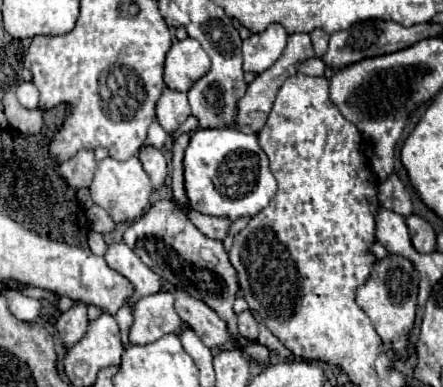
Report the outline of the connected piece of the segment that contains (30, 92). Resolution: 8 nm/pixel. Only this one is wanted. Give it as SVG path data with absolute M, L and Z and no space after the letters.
M26 81L20 83L16 93L18 93L18 101L20 101L22 107L26 107L26 109L38 107L38 89L32 83L26 83Z

